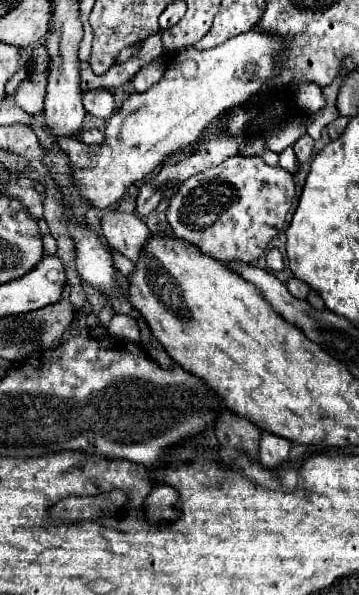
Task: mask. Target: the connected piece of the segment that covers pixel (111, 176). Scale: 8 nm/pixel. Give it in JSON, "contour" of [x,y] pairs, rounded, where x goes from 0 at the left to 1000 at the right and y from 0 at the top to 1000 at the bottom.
{"contour":[[[713,45],[596,82],[552,86],[524,79],[474,99],[440,143],[401,156],[357,160],[334,187],[301,200],[290,240],[240,244],[206,230],[156,234],[162,247],[195,261],[195,281],[228,331],[279,351],[329,341],[368,308],[423,291],[468,261],[546,237],[591,197],[719,156],[730,139],[758,133],[763,96],[780,79],[780,69],[724,55]]]}

